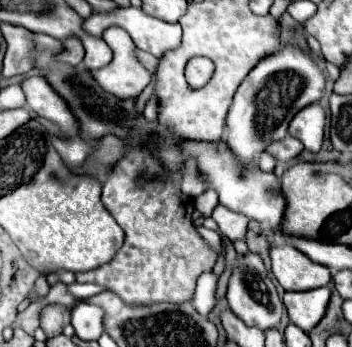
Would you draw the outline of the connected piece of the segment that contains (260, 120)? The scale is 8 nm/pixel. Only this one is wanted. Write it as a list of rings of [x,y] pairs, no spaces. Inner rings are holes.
[[[282,45],[276,53],[264,57],[238,87],[228,111],[226,125],[230,133],[226,143],[232,153],[244,163],[254,163],[256,155],[262,153],[272,139],[282,139],[288,133],[288,123],[300,109],[320,101],[324,85],[326,77],[312,53],[296,45]]]

